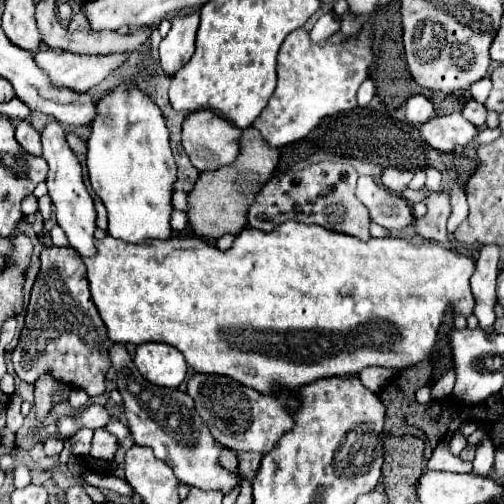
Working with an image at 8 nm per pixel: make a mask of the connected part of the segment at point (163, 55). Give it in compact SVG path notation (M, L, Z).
M199 10L173 18L169 34L159 44L159 60L163 70L173 76L195 50L195 32L199 28Z

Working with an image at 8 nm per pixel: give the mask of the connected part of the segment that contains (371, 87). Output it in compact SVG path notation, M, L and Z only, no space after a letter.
M367 78L367 80L361 84L359 92L357 92L357 102L359 102L359 106L365 108L365 106L373 100L373 96L375 96L375 82L373 82L373 78Z

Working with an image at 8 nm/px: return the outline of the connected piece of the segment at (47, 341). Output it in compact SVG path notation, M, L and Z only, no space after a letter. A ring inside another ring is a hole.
M69 246L43 248L41 270L31 290L25 328L13 350L17 376L23 382L33 384L41 374L51 372L53 378L83 388L91 398L101 396L105 392L105 374L111 366L107 356L111 344L105 324L91 302L83 260Z

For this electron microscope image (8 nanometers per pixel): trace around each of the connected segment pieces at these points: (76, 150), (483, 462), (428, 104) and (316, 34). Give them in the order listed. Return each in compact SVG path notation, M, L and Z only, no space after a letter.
M69 132L69 134L67 134L67 144L69 144L69 148L73 150L73 154L79 158L79 162L85 164L85 156L87 156L87 146L85 146L85 142L79 140L79 136L75 136L73 132Z
M485 436L479 446L477 446L477 454L473 460L473 472L479 476L487 476L491 466L493 466L493 444L491 444L491 436Z
M415 94L413 98L409 98L407 104L405 104L405 110L407 110L405 118L413 124L423 124L423 122L427 122L435 116L433 102L427 96L421 96L421 94Z
M327 12L327 14L323 14L323 16L317 20L317 24L315 24L313 30L309 32L309 36L311 36L311 40L313 40L315 44L321 44L321 42L325 42L327 38L331 38L331 36L339 30L339 26L341 26L339 16L333 14L333 12Z

